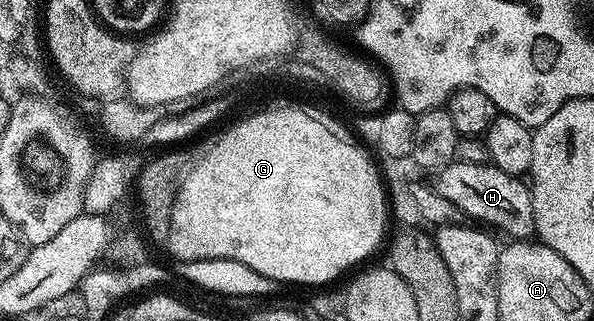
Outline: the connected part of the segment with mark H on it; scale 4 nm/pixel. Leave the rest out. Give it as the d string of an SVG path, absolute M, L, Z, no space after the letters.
M456 160L444 166L434 178L433 188L436 192L445 196L445 200L453 200L453 204L457 204L457 208L461 208L468 219L476 218L476 223L487 228L496 226L504 230L508 234L506 237L511 240L527 240L535 234L531 188L522 177L501 172L501 168L486 162Z

